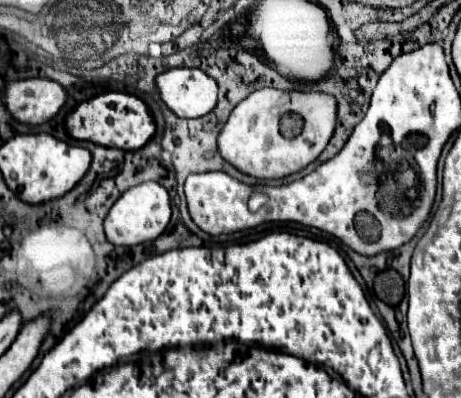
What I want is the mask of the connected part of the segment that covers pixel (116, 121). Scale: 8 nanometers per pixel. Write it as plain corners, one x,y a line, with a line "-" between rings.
104,92
78,104
76,110
66,116
66,130
76,140
90,140
106,148
140,150
156,134
156,122
146,102
138,96
128,92

